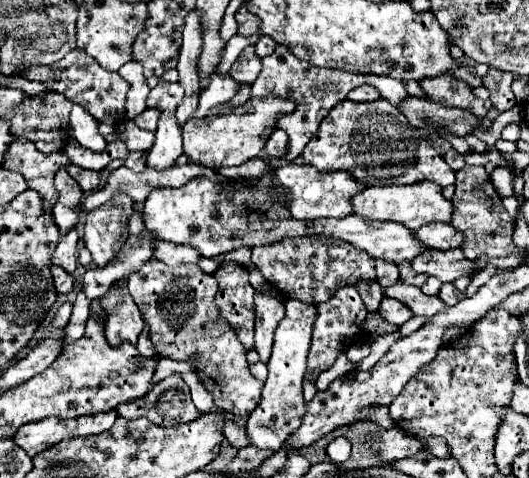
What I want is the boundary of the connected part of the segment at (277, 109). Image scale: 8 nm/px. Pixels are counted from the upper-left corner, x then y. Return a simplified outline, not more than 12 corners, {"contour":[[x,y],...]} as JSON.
{"contour":[[249,99],[183,127],[183,155],[205,167],[261,153],[287,99]]}

